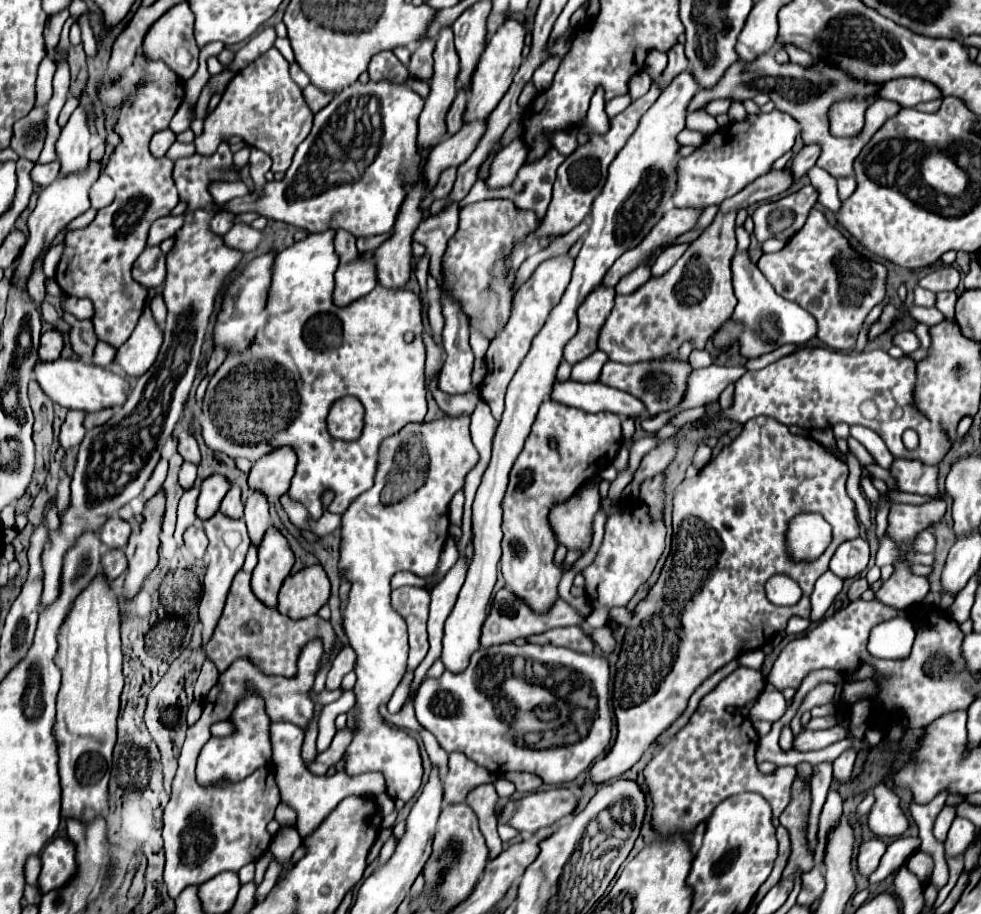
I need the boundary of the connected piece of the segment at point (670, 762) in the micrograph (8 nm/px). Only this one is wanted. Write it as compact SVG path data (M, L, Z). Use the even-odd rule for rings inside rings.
M744 666L734 670L710 694L702 698L690 722L650 760L644 770L644 788L654 802L652 824L662 836L694 830L698 822L710 818L710 814L722 800L740 792L762 794L770 802L774 818L778 818L790 804L792 784L778 784L778 770L764 774L756 766L754 754L758 738L752 721L747 716L726 712L726 706L754 704L764 688L766 676L762 674L762 670Z

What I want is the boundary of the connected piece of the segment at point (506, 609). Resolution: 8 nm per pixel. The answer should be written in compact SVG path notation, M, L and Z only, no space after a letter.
M502 588L502 590L496 592L496 598L492 602L492 608L490 608L490 614L488 614L488 618L486 618L484 626L482 626L480 644L482 644L482 648L508 644L508 642L514 642L518 638L528 638L528 636L542 634L546 630L560 628L560 626L562 628L564 626L582 626L584 620L586 618L564 600L556 602L556 606L548 614L532 614L532 610L528 610L528 606L524 606L524 602L520 602L520 598L516 598L508 588Z

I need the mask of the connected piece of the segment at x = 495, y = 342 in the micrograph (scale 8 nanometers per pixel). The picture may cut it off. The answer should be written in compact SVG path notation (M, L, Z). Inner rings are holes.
M568 252L562 256L548 258L536 268L536 272L530 276L530 280L514 294L510 318L508 318L506 326L492 338L492 342L486 350L486 356L484 356L488 374L480 386L480 396L492 408L492 414L496 420L500 420L500 416L504 412L504 396L506 396L508 382L512 380L514 372L518 370L518 366L530 352L530 344L532 344L534 336L540 332L540 328L544 326L544 322L548 320L552 306L558 306L560 298L564 296L570 276L572 276L572 268L574 268L574 258Z

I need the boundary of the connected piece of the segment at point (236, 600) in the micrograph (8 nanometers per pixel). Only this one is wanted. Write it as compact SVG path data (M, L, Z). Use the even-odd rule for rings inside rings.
M238 572L234 578L234 584L232 584L232 590L228 594L226 606L224 606L224 614L216 626L214 636L210 638L210 642L206 646L206 654L208 654L208 658L214 660L218 670L226 670L232 664L232 660L236 660L238 656L248 656L256 664L260 664L266 674L292 676L292 674L296 674L296 668L276 668L276 666L292 662L296 658L300 646L304 646L304 642L308 642L308 638L312 638L314 634L320 634L320 638L324 638L324 658L322 658L322 664L324 664L328 658L328 652L334 644L334 638L336 638L332 624L322 620L320 616L316 616L316 626L314 626L312 618L292 620L292 618L280 614L276 608L264 606L250 590L250 574Z

